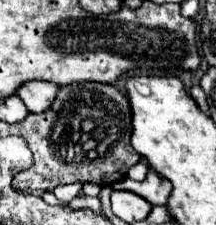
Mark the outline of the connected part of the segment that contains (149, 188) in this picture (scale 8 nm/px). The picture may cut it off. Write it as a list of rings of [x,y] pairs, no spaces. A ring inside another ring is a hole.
[[[149,169],[145,181],[137,183],[137,181],[131,181],[131,179],[123,179],[119,183],[113,183],[111,189],[127,189],[127,191],[133,191],[133,193],[141,195],[143,199],[151,201],[153,205],[165,205],[173,187],[167,179],[163,179],[153,169]]]

